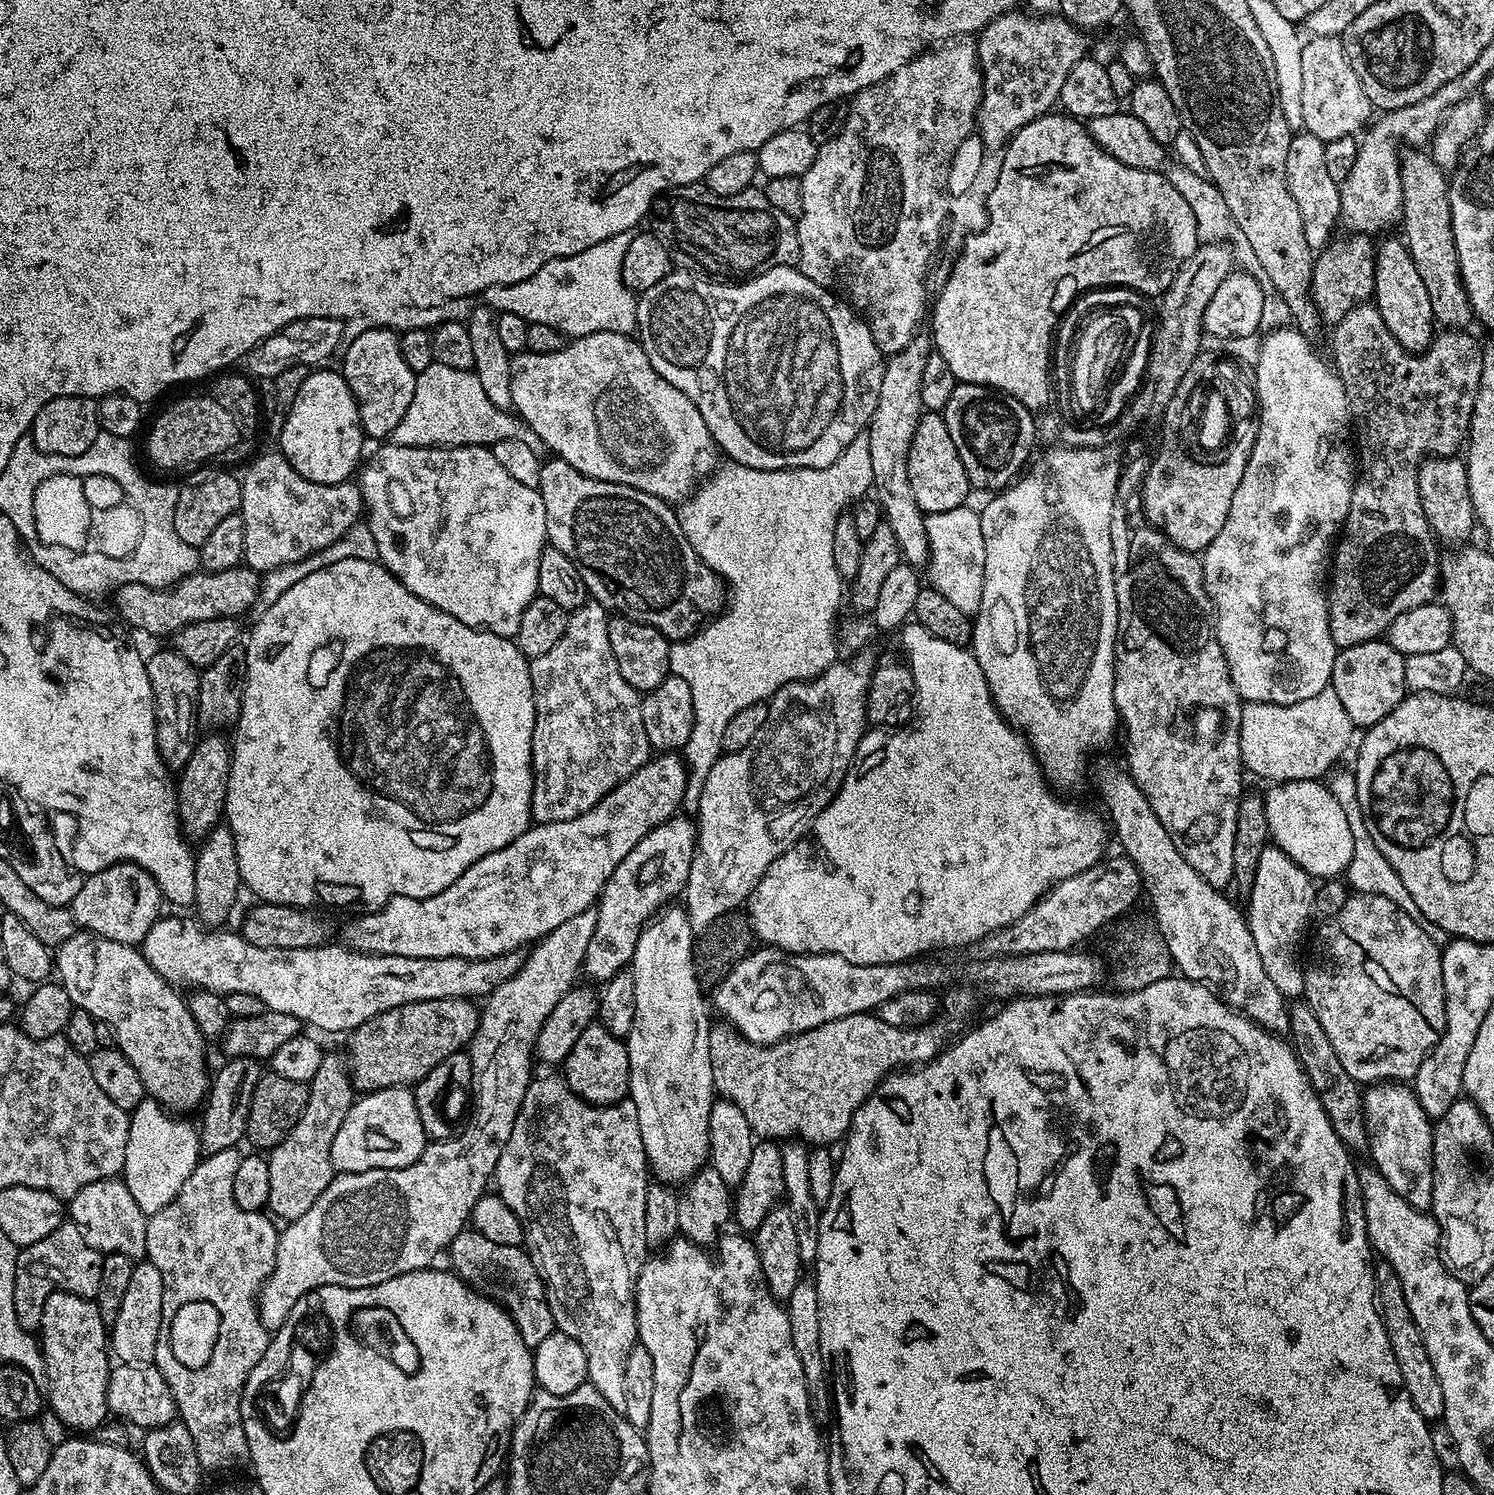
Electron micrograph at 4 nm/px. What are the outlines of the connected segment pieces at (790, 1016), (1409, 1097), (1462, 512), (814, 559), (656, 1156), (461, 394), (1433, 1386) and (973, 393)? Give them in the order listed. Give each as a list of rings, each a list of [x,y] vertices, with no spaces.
[[[760,946],[724,975],[710,1000],[725,1016],[721,1017],[750,1042],[776,1044],[850,1014],[875,1013],[882,1002],[890,1002],[898,994],[937,990],[947,982],[948,968],[932,959],[936,958],[917,958],[903,964],[855,964],[841,956],[797,954]]]
[[[1381,1082],[1371,1085],[1363,1093],[1364,1126],[1368,1132],[1367,1151],[1372,1152],[1371,1163],[1390,1182],[1394,1194],[1406,1198],[1410,1206],[1419,1212],[1428,1212],[1432,1207],[1434,1174],[1432,1173],[1432,1130],[1433,1121],[1422,1110],[1415,1091],[1404,1082]]]
[[[1429,456],[1420,461],[1418,470],[1418,494],[1422,498],[1422,510],[1432,527],[1437,541],[1445,540],[1448,546],[1464,546],[1469,543],[1472,531],[1478,523],[1474,503],[1468,496],[1468,474],[1465,461],[1451,456]]]
[[[862,431],[856,435],[854,442],[850,442],[850,446],[846,446],[846,450],[842,450],[838,459],[825,468],[758,470],[757,468],[747,468],[735,462],[721,463],[716,471],[707,477],[687,500],[679,505],[678,515],[682,534],[686,534],[686,538],[690,542],[690,546],[694,546],[698,558],[702,558],[702,562],[706,562],[706,566],[710,566],[710,570],[714,570],[716,575],[724,581],[727,595],[730,597],[730,603],[719,615],[707,621],[699,631],[689,636],[688,639],[675,641],[668,649],[669,673],[686,681],[686,686],[690,686],[690,695],[694,697],[694,726],[690,730],[690,738],[682,749],[682,759],[689,771],[688,789],[684,791],[683,807],[685,809],[695,809],[699,805],[702,786],[706,782],[706,774],[710,774],[714,762],[722,754],[720,747],[722,733],[726,731],[730,718],[734,718],[734,714],[738,714],[738,710],[746,710],[746,706],[763,704],[771,700],[775,692],[782,690],[782,686],[786,686],[790,682],[814,680],[830,665],[837,663],[836,638],[838,642],[838,636],[837,633],[836,636],[832,633],[832,623],[835,622],[836,611],[840,608],[840,595],[843,592],[845,595],[846,584],[840,579],[838,566],[834,566],[834,526],[838,522],[838,518],[845,515],[846,509],[855,505],[856,501],[867,493],[864,491],[869,491],[872,488],[873,478],[874,469],[870,463],[870,438],[867,431]]]
[[[668,906],[641,928],[630,965],[634,978],[634,1026],[630,1026],[626,1037],[630,1058],[628,1096],[634,1106],[638,1106],[638,1130],[642,1130],[642,1146],[646,1150],[651,1175],[659,1183],[669,1186],[683,1185],[705,1167],[710,1146],[714,1085],[708,1041],[709,1005],[706,996],[700,993],[702,985],[692,964],[693,947],[694,933],[687,911],[680,906]]]
[[[447,369],[429,370],[417,375],[414,398],[402,422],[394,426],[390,440],[402,446],[435,448],[457,444],[491,446],[502,442],[502,438],[518,438],[518,442],[526,442],[526,446],[538,454],[545,451],[538,434],[534,434],[534,430],[530,430],[519,416],[496,408],[494,402],[486,398],[486,390],[482,390],[482,382],[478,382],[475,371]]]
[[[1377,1263],[1374,1271],[1376,1273],[1376,1309],[1384,1323],[1386,1338],[1390,1338],[1390,1350],[1394,1350],[1394,1358],[1398,1358],[1398,1370],[1402,1370],[1402,1382],[1410,1394],[1410,1402],[1414,1402],[1414,1410],[1418,1410],[1418,1414],[1422,1414],[1424,1420],[1443,1421],[1442,1386],[1438,1382],[1438,1374],[1434,1374],[1430,1354],[1426,1354],[1422,1333],[1412,1321],[1410,1306],[1406,1306],[1406,1298],[1402,1294],[1402,1282],[1398,1282],[1398,1274],[1394,1274],[1394,1266],[1389,1264]]]
[[[957,383],[942,415],[973,489],[1007,488],[1021,475],[1033,455],[1032,443],[1036,436],[1038,440],[1038,428],[1036,432],[1036,424],[1032,421],[1033,409],[1022,406],[1018,398],[1007,396],[997,388],[988,388],[984,384]]]

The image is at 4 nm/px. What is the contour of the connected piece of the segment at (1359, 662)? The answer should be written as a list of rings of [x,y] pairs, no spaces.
[[[1377,638],[1367,640],[1358,646],[1339,649],[1334,658],[1334,670],[1330,687],[1338,694],[1346,714],[1350,714],[1353,725],[1357,729],[1367,730],[1372,725],[1382,722],[1394,706],[1404,700],[1406,687],[1404,685],[1405,657],[1388,645],[1387,639]]]

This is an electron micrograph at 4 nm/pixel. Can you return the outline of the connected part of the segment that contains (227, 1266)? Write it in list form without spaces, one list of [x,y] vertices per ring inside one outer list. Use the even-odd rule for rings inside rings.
[[[235,1147],[204,1156],[174,1200],[149,1215],[146,1226],[146,1260],[158,1266],[158,1274],[162,1274],[162,1322],[158,1330],[155,1363],[170,1386],[177,1415],[190,1432],[195,1453],[205,1471],[245,1467],[249,1463],[249,1447],[241,1422],[240,1391],[244,1389],[253,1364],[266,1354],[270,1339],[268,1329],[260,1325],[258,1297],[260,1287],[276,1269],[276,1247],[280,1238],[278,1228],[275,1228],[277,1225],[263,1211],[242,1210],[242,1206],[234,1202],[234,1173],[242,1159],[240,1151]],[[186,1302],[210,1302],[220,1315],[220,1329],[212,1355],[199,1366],[189,1366],[180,1360],[178,1354],[174,1354],[174,1346],[170,1346],[174,1317]]]

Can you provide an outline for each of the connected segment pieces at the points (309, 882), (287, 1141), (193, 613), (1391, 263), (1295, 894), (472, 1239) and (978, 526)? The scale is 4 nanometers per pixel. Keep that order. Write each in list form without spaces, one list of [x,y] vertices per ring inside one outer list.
[[[357,558],[335,562],[332,566],[326,566],[322,570],[314,570],[314,574],[308,574],[302,581],[290,586],[286,594],[282,594],[273,604],[265,607],[260,621],[252,628],[248,636],[248,644],[244,648],[246,654],[246,674],[242,677],[242,702],[240,703],[240,716],[234,725],[236,733],[230,736],[230,751],[232,754],[232,765],[228,775],[228,789],[226,790],[226,802],[224,803],[223,819],[226,826],[234,834],[234,846],[238,858],[238,870],[240,871],[240,882],[245,889],[256,895],[257,901],[266,904],[289,904],[291,908],[303,908],[312,910],[315,904],[325,904],[328,908],[352,908],[357,904],[360,910],[379,910],[390,898],[405,896],[415,900],[425,900],[434,894],[442,894],[474,862],[486,858],[486,854],[494,854],[494,850],[502,850],[510,846],[510,842],[517,840],[524,831],[533,823],[532,819],[532,786],[534,777],[532,774],[532,739],[534,738],[534,722],[536,721],[536,703],[534,702],[534,690],[530,678],[529,657],[522,654],[522,650],[516,645],[515,639],[499,636],[493,632],[485,632],[482,628],[471,628],[458,618],[422,602],[394,574],[390,574],[383,564],[377,561],[363,561]]]
[[[326,1054],[308,1084],[308,1101],[294,1130],[290,1130],[290,1134],[286,1134],[286,1138],[282,1138],[282,1142],[278,1142],[278,1146],[271,1149],[266,1156],[270,1166],[270,1198],[267,1211],[277,1221],[291,1222],[302,1218],[302,1214],[306,1214],[306,1210],[310,1210],[310,1206],[318,1202],[322,1190],[330,1186],[334,1175],[334,1134],[338,1134],[338,1126],[342,1126],[353,1103],[352,1077],[345,1057]]]
[[[247,566],[205,572],[197,570],[170,588],[151,588],[141,584],[123,584],[116,589],[116,612],[132,628],[152,636],[171,637],[177,630],[194,622],[214,620],[217,616],[240,615],[260,596],[261,573]]]
[[[1396,238],[1384,240],[1381,244],[1379,241],[1375,249],[1374,303],[1382,314],[1382,322],[1386,322],[1386,330],[1390,330],[1394,338],[1398,338],[1398,342],[1407,352],[1425,352],[1432,345],[1438,325],[1434,320],[1434,310],[1430,310],[1430,294],[1426,294],[1426,286],[1410,258],[1408,246],[1403,239]]]
[[[1269,847],[1262,850],[1262,858],[1258,858],[1258,870],[1254,870],[1252,891],[1247,893],[1248,908],[1246,919],[1250,926],[1250,934],[1254,934],[1254,946],[1258,950],[1258,958],[1262,958],[1262,967],[1265,968],[1270,982],[1278,988],[1285,998],[1300,998],[1304,994],[1304,969],[1302,967],[1302,952],[1300,956],[1300,943],[1304,940],[1304,931],[1308,923],[1314,920],[1314,905],[1316,903],[1317,885],[1313,877],[1308,875],[1298,862],[1289,860],[1279,850]]]
[[[475,1230],[459,1232],[452,1240],[451,1271],[455,1272],[469,1288],[487,1296],[489,1300],[501,1304],[518,1326],[522,1338],[529,1348],[536,1349],[542,1338],[549,1336],[554,1330],[552,1311],[548,1305],[548,1294],[544,1283],[528,1256],[520,1246],[498,1246],[498,1242],[490,1242],[490,1238],[482,1238]]]
[[[961,506],[955,508],[954,510],[942,510],[941,512],[930,512],[925,515],[924,525],[926,526],[926,536],[927,536],[927,544],[928,544],[928,563],[926,565],[926,573],[928,572],[928,576],[930,580],[928,580],[929,585],[933,588],[936,588],[940,594],[948,602],[953,603],[958,610],[962,611],[962,613],[966,613],[969,616],[974,616],[978,610],[978,606],[981,605],[982,600],[982,583],[985,581],[985,543],[982,539],[982,524],[980,522],[980,514],[979,511],[974,507],[968,508],[969,506]]]

